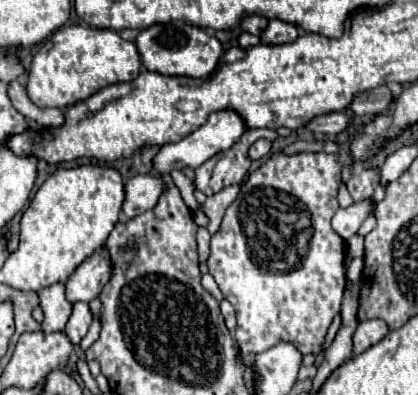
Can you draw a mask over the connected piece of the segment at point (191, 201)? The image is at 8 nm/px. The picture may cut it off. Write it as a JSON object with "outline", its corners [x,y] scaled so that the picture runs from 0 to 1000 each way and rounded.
{"outline":[[[414,430],[411,435],[407,435],[407,443],[416,463],[423,468],[447,524],[452,524],[452,529],[457,529],[459,534],[467,534],[474,527],[476,516],[464,496],[464,461],[450,453],[428,430]]]}

